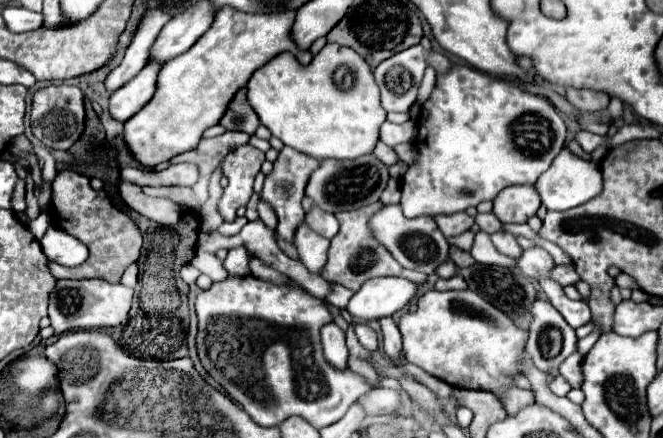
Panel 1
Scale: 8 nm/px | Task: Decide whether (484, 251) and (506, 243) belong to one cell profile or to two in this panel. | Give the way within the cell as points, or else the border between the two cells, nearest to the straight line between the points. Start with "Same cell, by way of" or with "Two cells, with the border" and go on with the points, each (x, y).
Two cells, with the border (491, 235), (492, 242), (494, 243), (494, 246), (496, 247), (496, 250), (498, 250), (498, 252), (501, 252), (506, 256), (517, 259)

